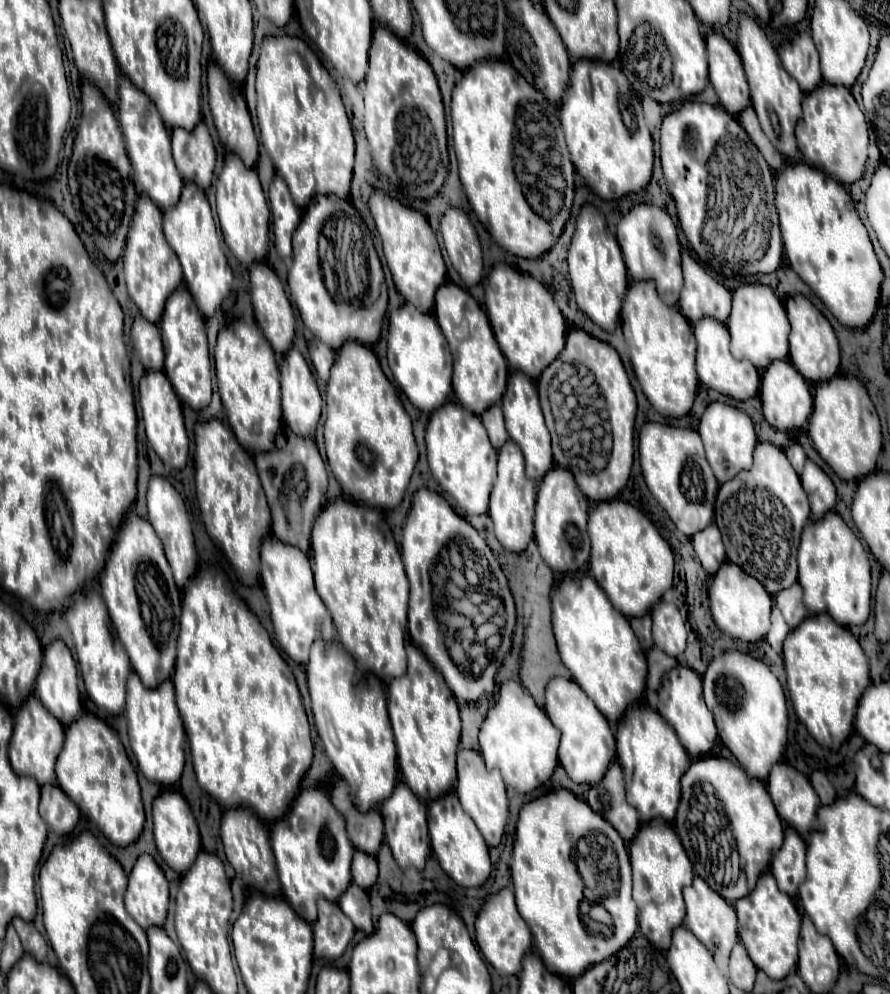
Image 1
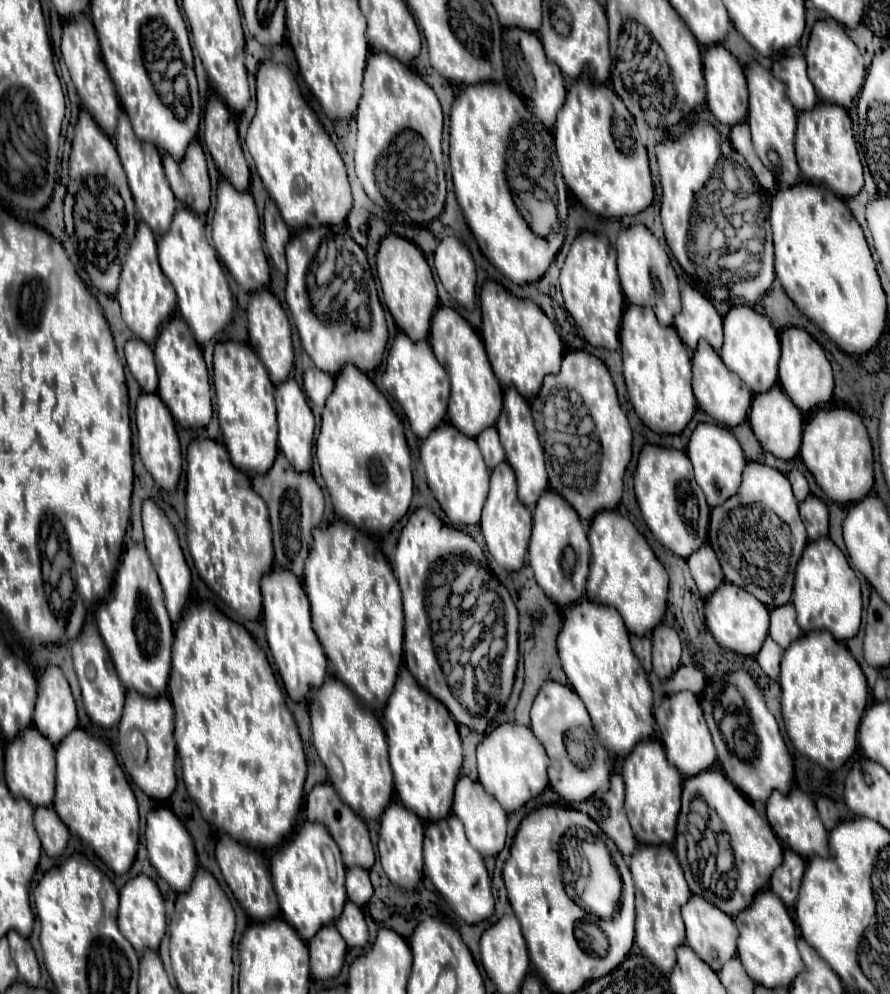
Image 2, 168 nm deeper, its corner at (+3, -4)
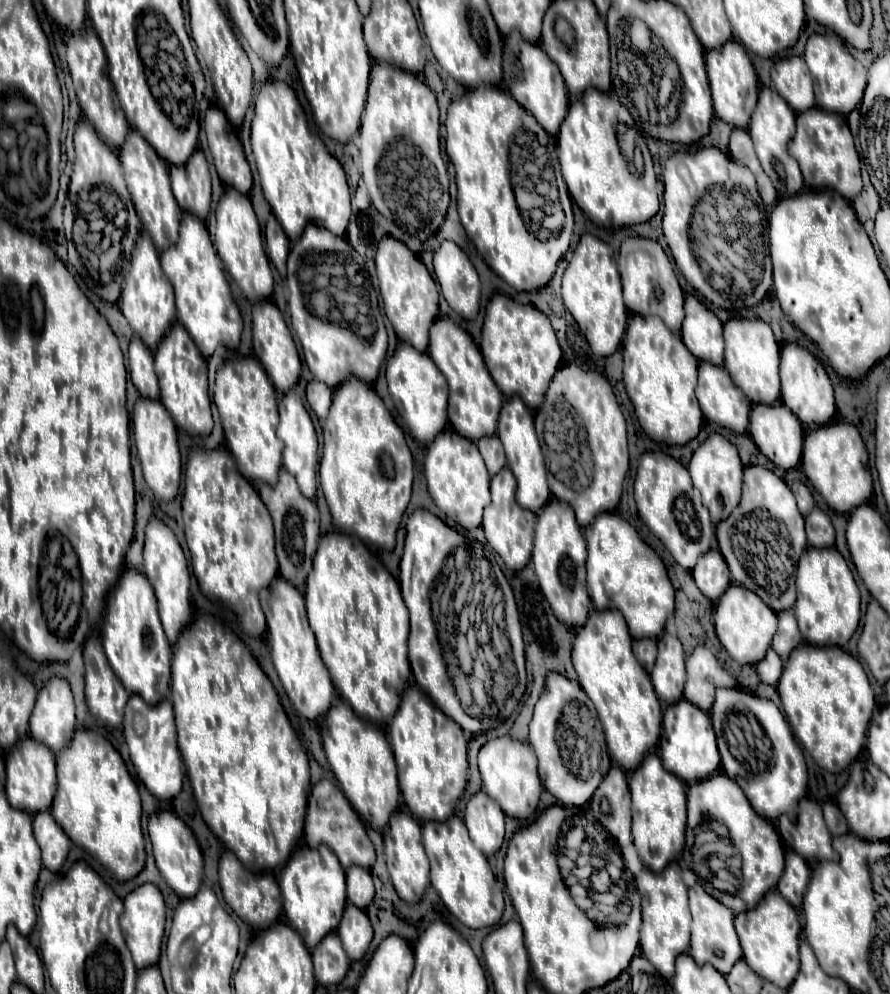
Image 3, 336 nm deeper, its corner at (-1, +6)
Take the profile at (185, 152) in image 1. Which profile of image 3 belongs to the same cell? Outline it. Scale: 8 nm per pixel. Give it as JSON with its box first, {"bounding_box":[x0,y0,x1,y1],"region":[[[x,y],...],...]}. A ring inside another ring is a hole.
{"bounding_box":[171,150,211,220],"region":[[[195,150],[191,160],[183,166],[171,164],[171,186],[181,210],[205,220],[211,208],[211,174],[205,154]]]}

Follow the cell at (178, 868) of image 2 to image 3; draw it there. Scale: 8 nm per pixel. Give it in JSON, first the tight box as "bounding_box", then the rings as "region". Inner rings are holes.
{"bounding_box":[149,810,203,898],"region":[[[163,810],[155,812],[149,816],[149,840],[153,844],[153,856],[157,862],[157,868],[165,882],[173,888],[173,892],[179,898],[189,898],[195,896],[199,886],[201,886],[201,876],[203,876],[203,856],[199,850],[199,844],[191,832],[191,828],[173,812]]]}

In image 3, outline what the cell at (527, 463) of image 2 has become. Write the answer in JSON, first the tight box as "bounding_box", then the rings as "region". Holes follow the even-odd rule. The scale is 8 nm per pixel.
{"bounding_box":[497,396,551,512],"region":[[[511,396],[505,400],[503,410],[501,410],[501,418],[499,418],[499,426],[497,426],[497,436],[503,442],[503,448],[507,454],[507,466],[513,470],[513,474],[517,478],[517,494],[515,494],[517,504],[521,508],[539,512],[551,496],[549,486],[547,486],[547,470],[545,470],[545,462],[543,462],[541,444],[535,434],[533,414],[525,406],[523,400],[517,400],[517,396]]]}

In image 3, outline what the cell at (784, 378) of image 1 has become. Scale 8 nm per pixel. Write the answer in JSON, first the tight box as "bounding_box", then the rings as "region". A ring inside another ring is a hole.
{"bounding_box":[749,404,803,468],"region":[[[753,404],[751,408],[751,420],[749,420],[749,436],[753,436],[757,448],[769,456],[779,468],[795,468],[801,460],[801,448],[803,448],[803,428],[797,416],[785,408],[785,404]]]}

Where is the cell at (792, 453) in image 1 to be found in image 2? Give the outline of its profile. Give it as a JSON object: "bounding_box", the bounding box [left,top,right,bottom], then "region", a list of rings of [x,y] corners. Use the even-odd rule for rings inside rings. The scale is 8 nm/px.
{"bounding_box":[787,470,809,504],"region":[[[793,470],[793,472],[787,474],[787,478],[789,478],[791,486],[793,486],[793,494],[795,494],[797,502],[801,504],[801,502],[807,498],[807,494],[809,494],[809,488],[807,488],[807,480],[805,480],[805,476],[803,476],[799,470]]]}

